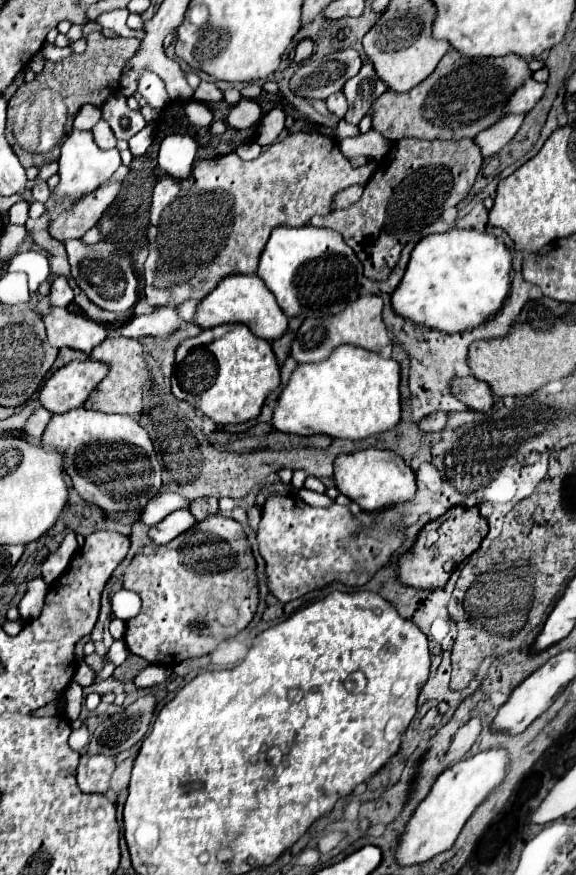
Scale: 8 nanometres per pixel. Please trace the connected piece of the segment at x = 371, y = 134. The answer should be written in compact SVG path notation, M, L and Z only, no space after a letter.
M367 131L363 135L357 135L357 137L349 137L349 139L343 139L339 141L339 149L343 151L343 155L347 159L351 159L353 155L365 155L373 161L381 161L389 149L389 141L377 133L377 131Z

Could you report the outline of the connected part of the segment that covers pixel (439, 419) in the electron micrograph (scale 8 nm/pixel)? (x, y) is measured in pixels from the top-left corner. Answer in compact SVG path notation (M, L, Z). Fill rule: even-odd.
M435 411L435 413L425 415L425 417L417 423L417 427L419 427L419 431L443 431L445 421L447 421L447 413Z

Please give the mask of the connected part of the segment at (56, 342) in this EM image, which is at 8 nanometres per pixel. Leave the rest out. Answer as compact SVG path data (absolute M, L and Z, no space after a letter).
M55 307L51 315L43 317L43 321L47 327L49 343L57 349L71 347L91 353L93 347L97 347L107 337L105 325L83 315L69 313L61 307Z

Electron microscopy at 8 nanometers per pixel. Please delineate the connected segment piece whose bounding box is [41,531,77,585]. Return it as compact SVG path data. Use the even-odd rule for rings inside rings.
M69 531L65 535L63 543L59 545L59 551L51 553L41 565L41 577L47 585L53 585L53 581L57 581L61 577L61 573L65 573L75 551L77 551L77 539L75 539L75 533Z

